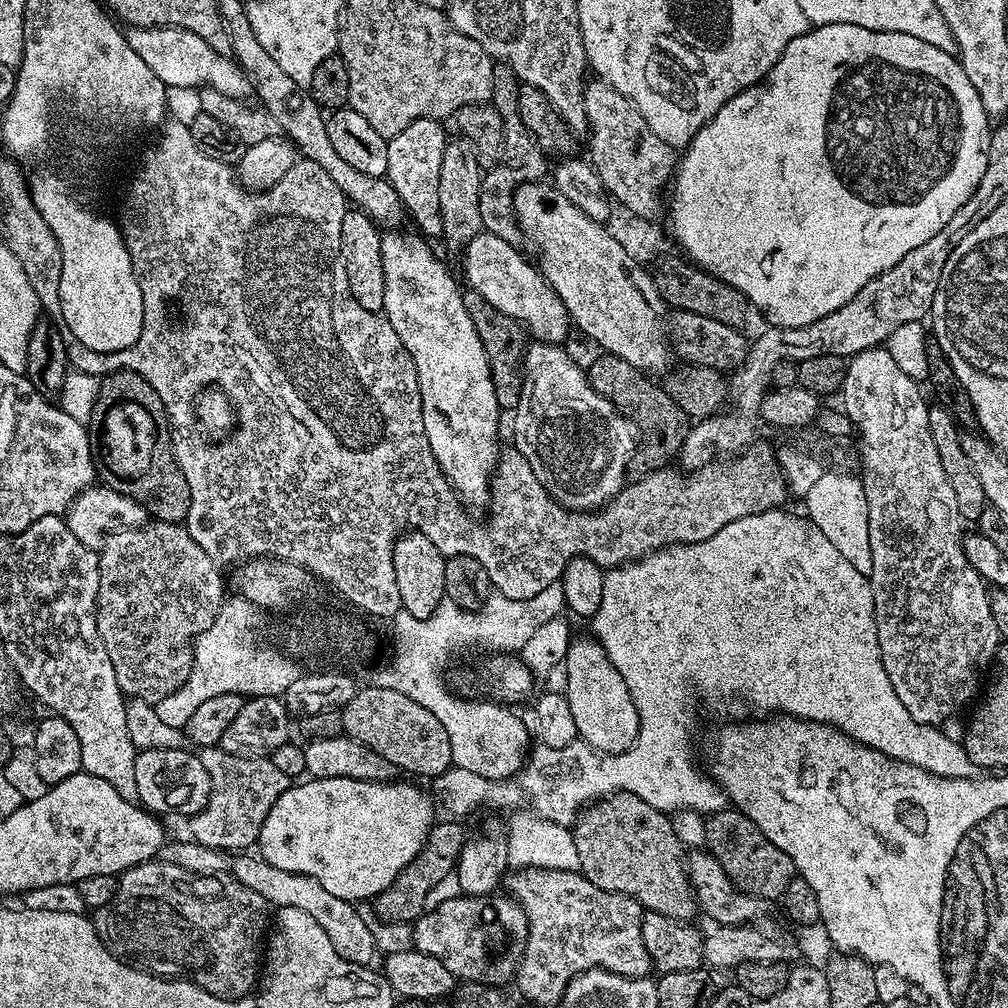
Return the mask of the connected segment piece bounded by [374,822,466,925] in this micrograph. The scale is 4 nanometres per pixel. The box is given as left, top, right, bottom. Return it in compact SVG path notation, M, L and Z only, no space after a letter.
M448 822L452 824L435 823L428 835L428 841L424 843L424 849L414 858L414 862L410 862L410 866L406 866L406 870L402 870L402 874L398 874L398 878L390 884L390 886L378 894L374 898L374 907L376 915L381 921L390 923L404 923L411 925L419 916L426 911L426 894L430 894L430 890L434 890L434 886L438 886L438 882L442 882L446 877L453 875L456 863L460 860L460 852L464 849L466 843L466 835L464 836L463 823Z

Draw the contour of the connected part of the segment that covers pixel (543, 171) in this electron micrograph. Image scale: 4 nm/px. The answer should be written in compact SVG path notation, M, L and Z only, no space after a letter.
M493 63L490 103L494 110L498 110L502 118L502 146L500 159L483 173L478 194L478 211L482 214L483 231L514 245L519 245L522 240L520 223L516 221L514 210L514 194L524 184L543 181L544 175L547 177L550 172L549 157L536 143L534 137L528 133L526 126L522 126L522 114L518 114L520 85L520 79L514 74L509 64Z

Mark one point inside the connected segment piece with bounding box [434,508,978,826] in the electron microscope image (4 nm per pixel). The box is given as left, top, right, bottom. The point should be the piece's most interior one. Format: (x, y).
(766, 616)

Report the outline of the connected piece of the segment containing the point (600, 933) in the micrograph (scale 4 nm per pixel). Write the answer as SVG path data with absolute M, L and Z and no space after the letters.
M553 868L513 871L506 888L507 884L511 899L522 906L528 919L528 941L514 984L530 1003L559 1005L566 986L586 970L605 968L614 974L642 977L653 971L646 942L642 942L645 909L634 898L602 890L579 871Z

